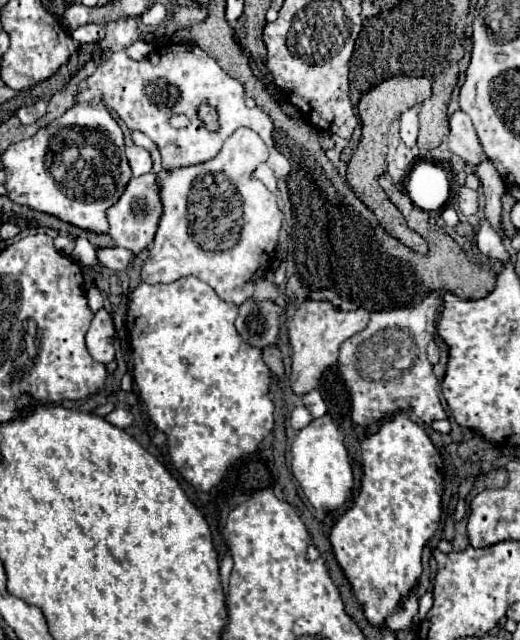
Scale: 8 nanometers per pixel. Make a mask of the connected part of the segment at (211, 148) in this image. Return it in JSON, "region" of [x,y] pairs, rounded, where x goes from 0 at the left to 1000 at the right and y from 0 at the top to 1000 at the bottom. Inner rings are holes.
{"region":[[[329,69],[317,75],[298,78],[283,97],[260,97],[240,81],[221,81],[206,91],[194,103],[187,103],[183,116],[156,128],[152,156],[167,159],[194,159],[202,156],[213,172],[229,178],[248,203],[271,203],[294,222],[302,222],[313,263],[321,269],[352,259],[390,256],[413,247],[429,228],[429,222],[463,197],[487,200],[517,231],[517,263],[529,269],[533,278],[556,272],[560,256],[556,250],[529,231],[525,222],[525,194],[521,184],[502,169],[475,169],[467,131],[444,122],[410,88],[387,78],[379,69]],[[387,163],[402,163],[417,172],[421,203],[402,206],[390,188],[379,178]],[[329,178],[356,178],[367,194],[352,203],[337,203],[325,197]]]}

